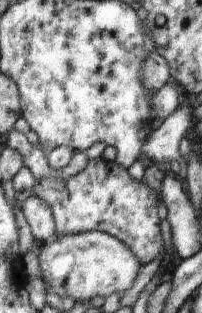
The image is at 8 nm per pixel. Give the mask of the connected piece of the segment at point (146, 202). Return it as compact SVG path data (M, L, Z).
M88 160L88 166L68 182L60 175L36 180L33 192L44 204L50 206L56 228L53 238L90 231L107 233L128 244L141 259L142 265L147 265L166 252L159 226L160 197L145 180L132 178L128 170L115 160Z

